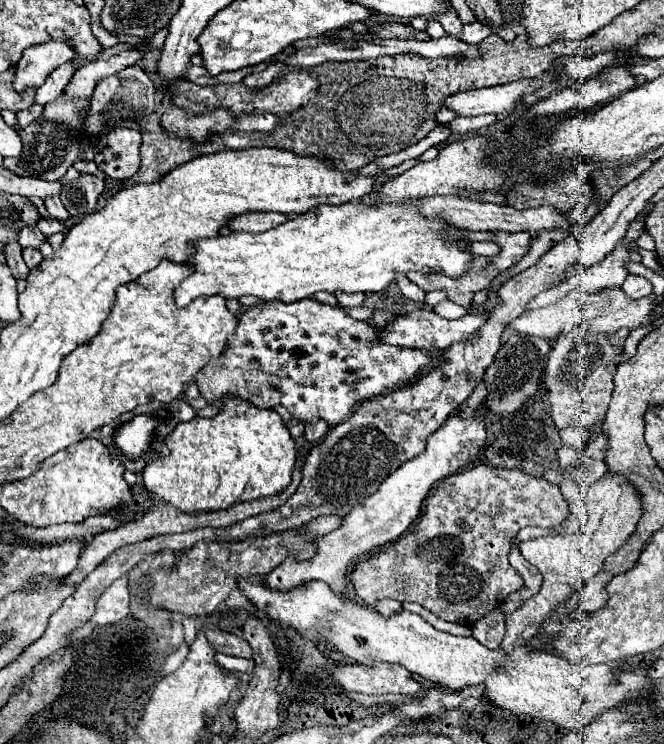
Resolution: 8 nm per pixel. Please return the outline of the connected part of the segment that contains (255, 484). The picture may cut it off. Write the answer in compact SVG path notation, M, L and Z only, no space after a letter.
M230 398L214 418L180 422L168 436L168 456L158 456L142 470L144 486L182 512L208 512L228 508L240 500L274 496L286 488L296 462L294 440L274 410Z

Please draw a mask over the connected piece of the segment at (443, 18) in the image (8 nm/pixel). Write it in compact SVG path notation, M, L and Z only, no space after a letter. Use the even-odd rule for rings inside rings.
M446 6L446 12L444 12L444 14L438 14L438 16L434 16L434 18L442 24L442 28L444 28L450 36L454 36L456 32L460 32L460 28L462 28L462 22L460 22L458 14L456 14L450 6Z

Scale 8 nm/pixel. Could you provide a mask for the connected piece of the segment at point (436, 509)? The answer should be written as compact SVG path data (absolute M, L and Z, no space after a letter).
M476 466L472 470L452 474L440 480L426 500L424 514L398 540L384 550L372 554L368 560L356 564L352 584L356 594L370 606L378 598L396 598L400 602L418 602L438 618L472 626L476 620L498 608L512 592L524 586L522 576L508 564L510 542L524 526L552 528L568 514L568 502L558 486L552 486L522 470L506 470L494 466Z

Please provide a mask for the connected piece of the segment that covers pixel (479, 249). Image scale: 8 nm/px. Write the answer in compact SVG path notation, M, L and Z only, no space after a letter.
M473 242L471 246L463 247L475 255L492 256L498 254L500 248L493 242Z

